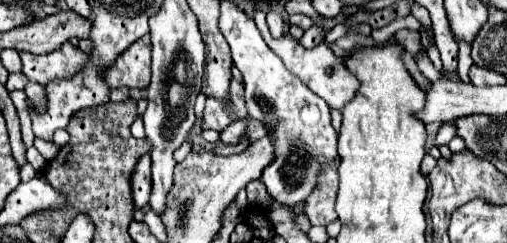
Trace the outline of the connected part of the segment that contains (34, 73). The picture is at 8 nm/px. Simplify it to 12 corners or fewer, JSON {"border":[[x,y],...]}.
{"border":[[65,42],[49,54],[21,52],[21,72],[39,84],[73,76],[85,60]]}

